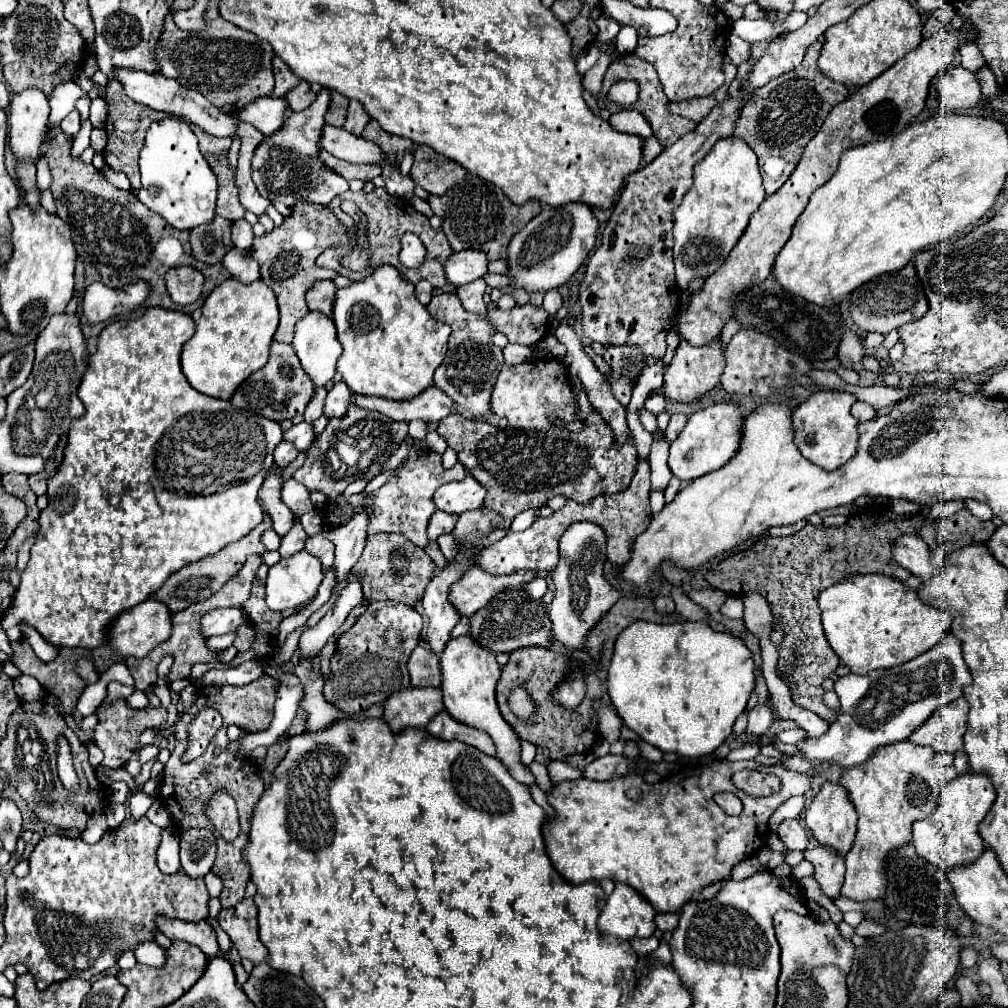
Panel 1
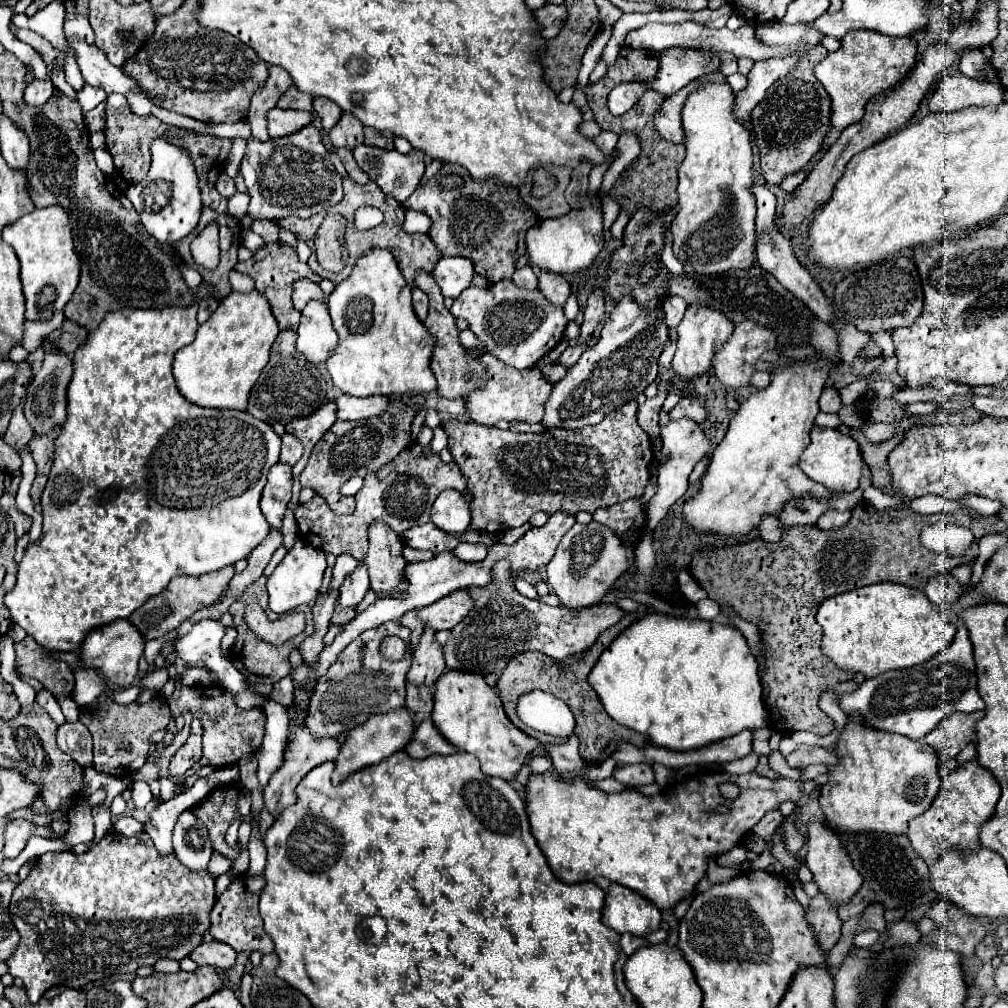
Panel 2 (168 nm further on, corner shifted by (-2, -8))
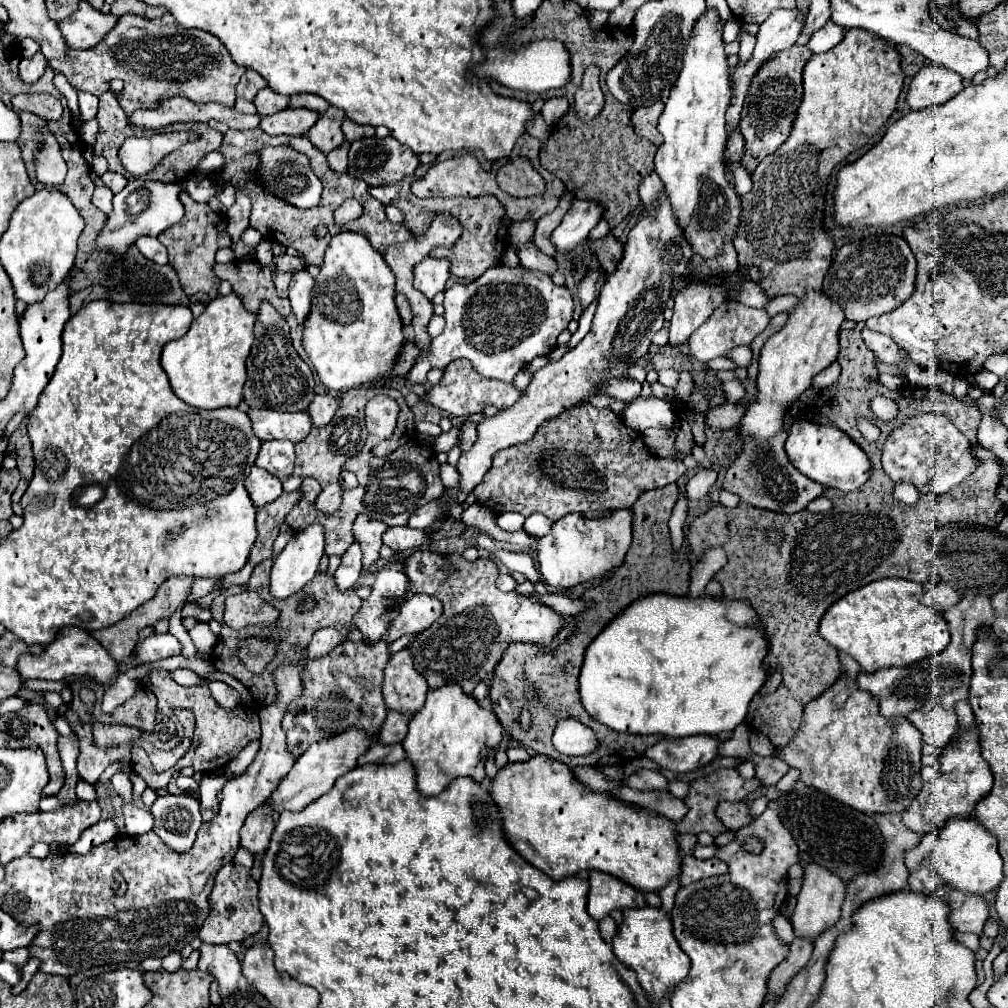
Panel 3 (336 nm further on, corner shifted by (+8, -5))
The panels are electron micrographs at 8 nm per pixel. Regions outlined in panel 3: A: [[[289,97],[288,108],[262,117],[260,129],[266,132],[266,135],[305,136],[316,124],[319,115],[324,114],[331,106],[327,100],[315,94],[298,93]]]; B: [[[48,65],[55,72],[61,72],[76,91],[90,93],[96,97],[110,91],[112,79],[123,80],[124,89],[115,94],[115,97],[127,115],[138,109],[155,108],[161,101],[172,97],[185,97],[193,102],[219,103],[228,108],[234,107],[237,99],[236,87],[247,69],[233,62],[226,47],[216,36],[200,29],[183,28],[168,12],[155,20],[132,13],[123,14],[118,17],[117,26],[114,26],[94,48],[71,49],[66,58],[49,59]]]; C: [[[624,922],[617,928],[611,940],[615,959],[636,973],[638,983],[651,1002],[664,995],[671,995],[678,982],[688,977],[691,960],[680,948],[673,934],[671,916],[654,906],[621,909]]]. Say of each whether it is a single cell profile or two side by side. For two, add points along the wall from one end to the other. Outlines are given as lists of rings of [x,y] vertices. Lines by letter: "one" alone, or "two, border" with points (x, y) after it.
A: two, border (288, 107), (305, 107), (313, 109), (319, 114)
B: one
C: one

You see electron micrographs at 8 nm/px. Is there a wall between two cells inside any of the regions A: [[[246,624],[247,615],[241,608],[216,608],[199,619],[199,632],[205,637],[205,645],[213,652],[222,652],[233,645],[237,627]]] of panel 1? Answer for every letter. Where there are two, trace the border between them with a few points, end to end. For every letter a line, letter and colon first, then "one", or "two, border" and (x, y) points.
A: two, border (233, 633), (213, 635), (206, 639)

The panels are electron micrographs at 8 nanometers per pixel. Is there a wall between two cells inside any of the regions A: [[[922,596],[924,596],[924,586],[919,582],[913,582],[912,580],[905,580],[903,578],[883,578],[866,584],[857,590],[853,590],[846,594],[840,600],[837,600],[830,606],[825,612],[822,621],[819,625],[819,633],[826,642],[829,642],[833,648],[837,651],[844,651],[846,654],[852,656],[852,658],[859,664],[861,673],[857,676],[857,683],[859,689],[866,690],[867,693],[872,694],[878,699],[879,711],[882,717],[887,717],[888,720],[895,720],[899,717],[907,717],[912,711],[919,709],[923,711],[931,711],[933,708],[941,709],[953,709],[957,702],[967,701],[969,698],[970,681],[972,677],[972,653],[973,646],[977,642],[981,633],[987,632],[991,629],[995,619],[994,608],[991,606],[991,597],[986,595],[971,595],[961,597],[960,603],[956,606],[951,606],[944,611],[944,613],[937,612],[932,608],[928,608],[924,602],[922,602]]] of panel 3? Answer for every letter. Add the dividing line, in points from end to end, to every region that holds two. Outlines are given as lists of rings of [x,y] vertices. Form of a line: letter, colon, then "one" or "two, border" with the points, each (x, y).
A: two, border (943, 613), (950, 639), (940, 652), (909, 665), (883, 667), (873, 672), (861, 671)

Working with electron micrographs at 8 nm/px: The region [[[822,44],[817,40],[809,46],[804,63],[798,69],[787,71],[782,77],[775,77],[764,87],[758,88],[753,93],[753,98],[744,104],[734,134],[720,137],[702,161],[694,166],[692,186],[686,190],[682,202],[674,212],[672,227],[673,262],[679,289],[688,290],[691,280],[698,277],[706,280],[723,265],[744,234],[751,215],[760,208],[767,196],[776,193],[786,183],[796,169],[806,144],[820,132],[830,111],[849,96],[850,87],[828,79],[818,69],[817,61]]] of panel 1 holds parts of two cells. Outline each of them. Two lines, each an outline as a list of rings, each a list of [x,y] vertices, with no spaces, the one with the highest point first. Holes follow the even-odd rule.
[[[817,40],[806,50],[804,63],[794,69],[787,71],[782,77],[775,77],[769,81],[764,87],[758,88],[757,92],[753,93],[753,98],[746,101],[744,108],[740,112],[740,118],[734,129],[735,137],[740,137],[752,147],[759,160],[760,176],[763,180],[763,187],[767,196],[776,193],[788,177],[792,174],[798,165],[806,144],[811,141],[816,133],[820,132],[822,124],[830,111],[849,96],[850,87],[844,86],[843,83],[834,82],[818,69],[817,61],[822,47],[821,41]]]
[[[734,134],[720,137],[708,154],[702,158],[702,161],[694,166],[692,186],[686,190],[682,202],[674,212],[673,262],[679,289],[688,290],[691,280],[698,277],[706,280],[723,265],[730,251],[744,234],[751,215],[760,208],[766,197],[767,194],[765,194],[763,180],[760,176],[758,156],[752,147],[744,139],[735,137]]]

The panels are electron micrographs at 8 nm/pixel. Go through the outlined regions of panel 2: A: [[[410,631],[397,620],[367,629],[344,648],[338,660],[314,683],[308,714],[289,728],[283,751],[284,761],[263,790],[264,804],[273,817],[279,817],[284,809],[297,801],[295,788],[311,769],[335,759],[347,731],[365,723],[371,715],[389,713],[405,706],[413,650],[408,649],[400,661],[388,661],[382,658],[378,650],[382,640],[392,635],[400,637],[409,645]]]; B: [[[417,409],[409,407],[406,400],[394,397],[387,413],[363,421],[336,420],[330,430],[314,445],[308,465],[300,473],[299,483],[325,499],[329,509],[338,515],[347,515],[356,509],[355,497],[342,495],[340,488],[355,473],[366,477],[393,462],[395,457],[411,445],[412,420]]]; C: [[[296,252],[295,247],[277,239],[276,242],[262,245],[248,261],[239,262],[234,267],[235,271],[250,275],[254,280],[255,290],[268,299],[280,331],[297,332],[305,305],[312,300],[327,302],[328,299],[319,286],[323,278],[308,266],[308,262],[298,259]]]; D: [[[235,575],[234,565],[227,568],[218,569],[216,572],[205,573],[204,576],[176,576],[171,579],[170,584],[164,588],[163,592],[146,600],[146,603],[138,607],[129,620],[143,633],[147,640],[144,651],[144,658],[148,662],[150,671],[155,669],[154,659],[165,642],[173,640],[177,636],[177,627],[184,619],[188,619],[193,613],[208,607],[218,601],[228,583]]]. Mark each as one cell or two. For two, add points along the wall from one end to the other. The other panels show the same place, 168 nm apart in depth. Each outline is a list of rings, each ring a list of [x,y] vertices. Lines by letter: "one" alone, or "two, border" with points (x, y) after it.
A: two, border (304, 719), (304, 724), (318, 738), (344, 734)
B: one
C: two, border (318, 284), (309, 278), (300, 278), (293, 284), (291, 300), (300, 312)
D: two, border (176, 629), (174, 628), (158, 638), (147, 640)

